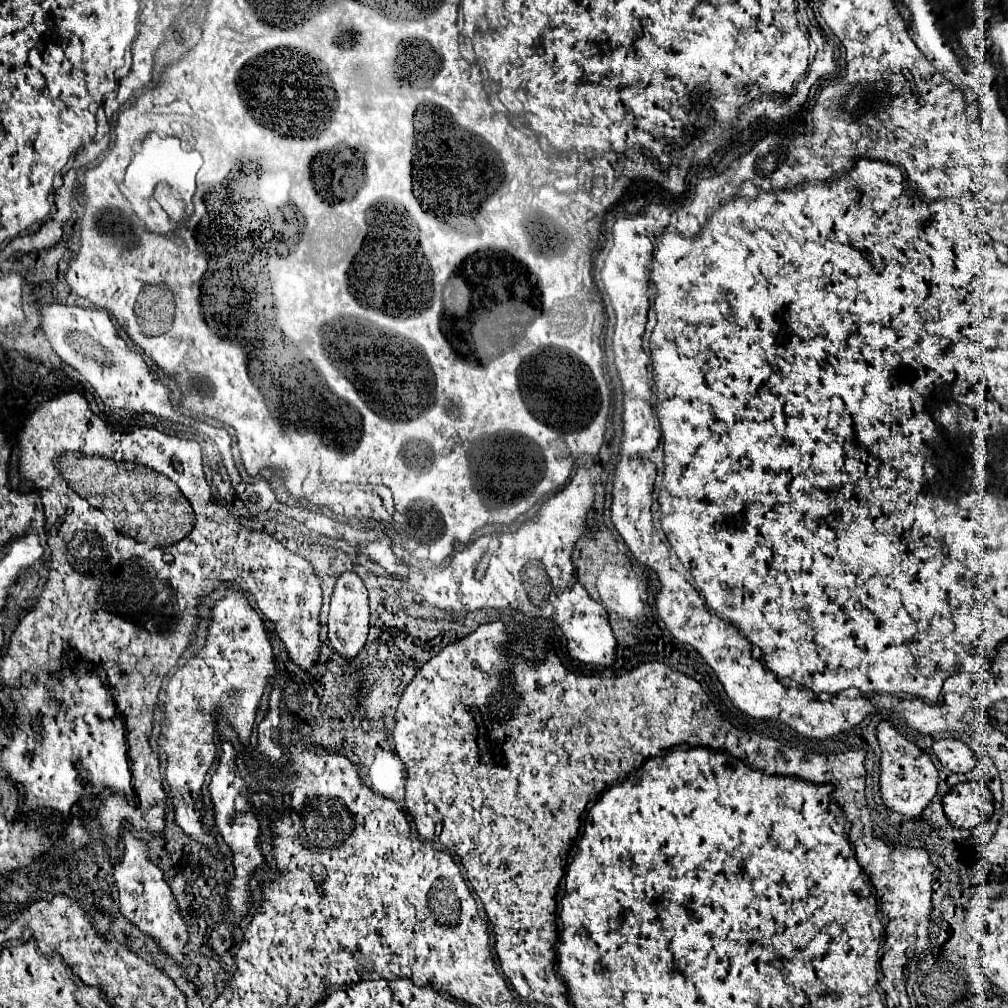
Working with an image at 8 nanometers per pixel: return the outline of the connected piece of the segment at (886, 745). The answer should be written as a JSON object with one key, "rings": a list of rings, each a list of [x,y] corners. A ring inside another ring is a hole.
{"rings":[[[884,720],[878,724],[878,742],[882,748],[882,760],[880,760],[880,790],[884,804],[892,808],[898,814],[904,814],[908,818],[918,816],[924,806],[936,796],[938,790],[938,770],[932,764],[930,756],[922,752],[916,744],[908,742],[904,736],[896,732],[896,728]]]}

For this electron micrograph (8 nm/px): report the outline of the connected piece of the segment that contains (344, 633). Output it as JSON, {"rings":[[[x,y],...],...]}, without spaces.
{"rings":[[[344,572],[334,586],[330,600],[330,614],[328,614],[328,638],[334,650],[338,650],[344,658],[354,658],[366,642],[368,620],[370,620],[370,608],[368,608],[366,586],[356,572]]]}

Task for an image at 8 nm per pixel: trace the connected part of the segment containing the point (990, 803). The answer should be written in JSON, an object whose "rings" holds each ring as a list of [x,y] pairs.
{"rings":[[[962,782],[944,796],[942,806],[956,828],[974,828],[994,814],[994,796],[980,782]]]}

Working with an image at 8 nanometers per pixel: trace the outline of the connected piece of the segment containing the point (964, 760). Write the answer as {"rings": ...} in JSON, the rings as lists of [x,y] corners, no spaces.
{"rings":[[[954,738],[938,740],[934,742],[932,748],[938,760],[942,762],[942,766],[948,768],[950,772],[970,772],[976,766],[976,758],[972,750],[960,740],[954,740]]]}

